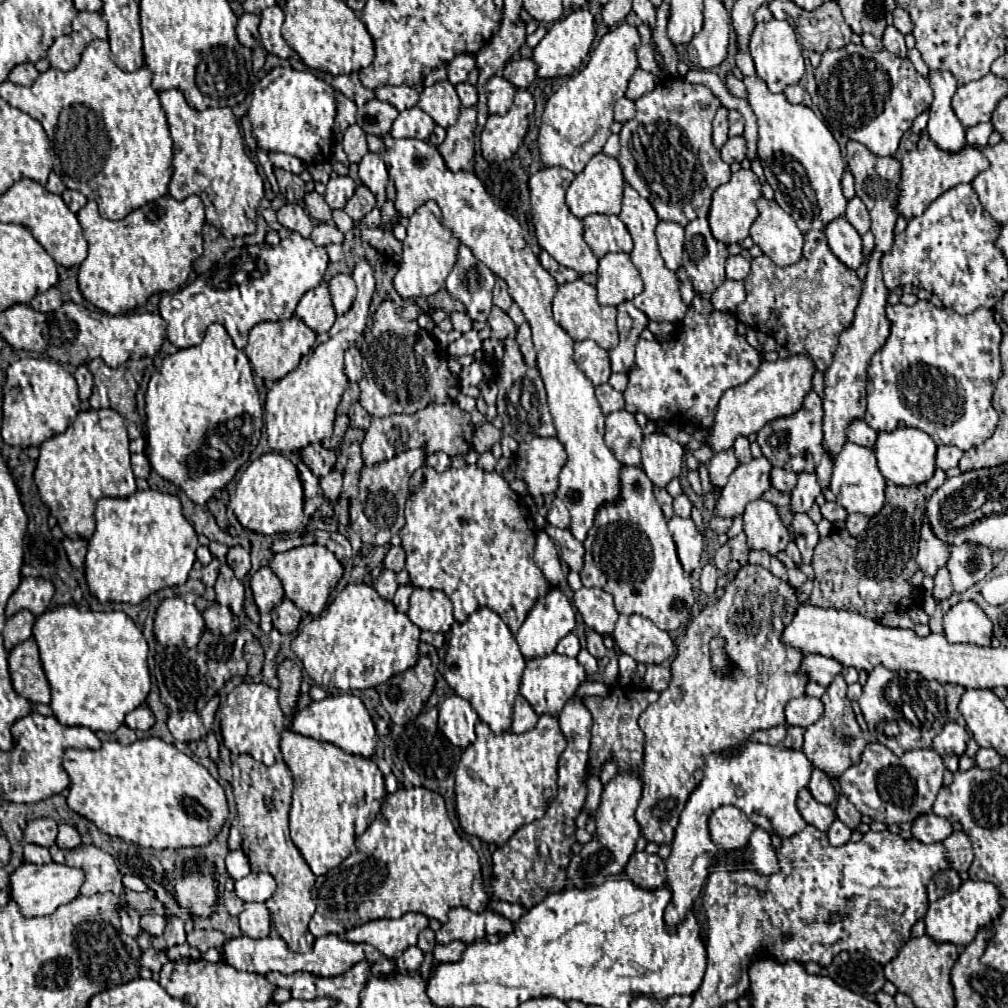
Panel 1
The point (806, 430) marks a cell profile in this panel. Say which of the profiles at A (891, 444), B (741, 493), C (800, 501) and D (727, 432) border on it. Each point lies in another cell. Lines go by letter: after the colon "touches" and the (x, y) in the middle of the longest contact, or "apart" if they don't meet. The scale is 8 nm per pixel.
A: apart
B: touches (768, 460)
C: touches (806, 471)
D: touches (784, 416)

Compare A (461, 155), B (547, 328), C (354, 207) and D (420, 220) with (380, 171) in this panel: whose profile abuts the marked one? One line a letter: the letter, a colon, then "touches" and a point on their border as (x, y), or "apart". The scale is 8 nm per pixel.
A: apart
B: touches (385, 164)
C: touches (367, 187)
D: apart

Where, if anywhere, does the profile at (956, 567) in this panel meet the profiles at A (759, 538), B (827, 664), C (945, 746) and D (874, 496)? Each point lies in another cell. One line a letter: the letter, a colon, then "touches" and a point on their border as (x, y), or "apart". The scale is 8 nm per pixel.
A: apart
B: apart
C: apart
D: apart

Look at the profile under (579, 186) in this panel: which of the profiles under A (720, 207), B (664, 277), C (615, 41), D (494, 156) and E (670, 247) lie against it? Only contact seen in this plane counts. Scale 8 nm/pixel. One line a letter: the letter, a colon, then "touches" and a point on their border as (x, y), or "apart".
A: apart
B: touches (622, 198)
C: touches (587, 162)
D: apart
E: apart

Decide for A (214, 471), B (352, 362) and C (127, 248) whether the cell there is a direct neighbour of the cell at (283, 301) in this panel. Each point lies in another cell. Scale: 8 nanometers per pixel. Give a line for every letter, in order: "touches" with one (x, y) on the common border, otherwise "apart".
A: touches (204, 334)
B: apart
C: touches (177, 289)

